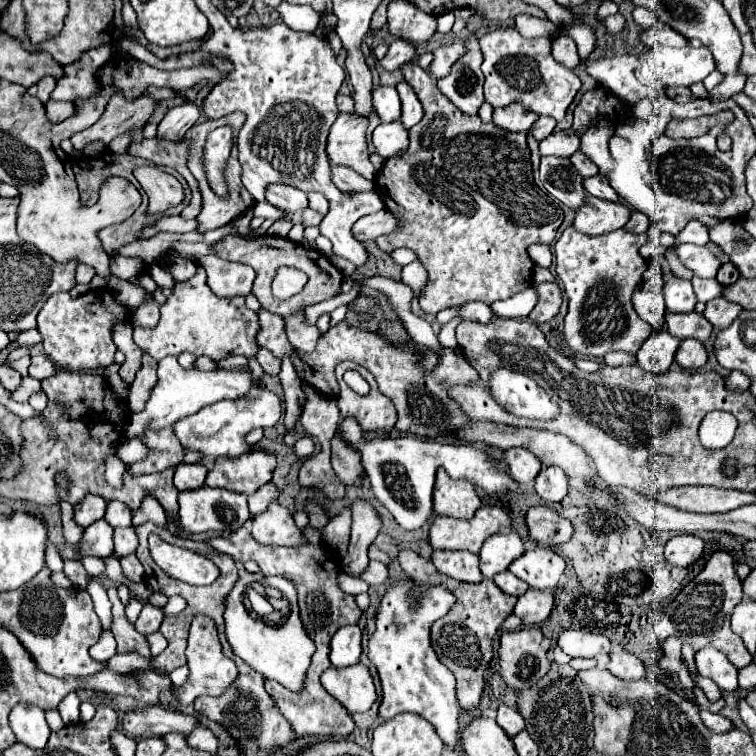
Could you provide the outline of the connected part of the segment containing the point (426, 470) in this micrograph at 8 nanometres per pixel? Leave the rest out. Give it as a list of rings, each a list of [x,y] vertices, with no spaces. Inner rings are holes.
[[[352,416],[340,418],[336,436],[340,436],[340,440],[344,440],[346,444],[352,444],[352,448],[356,448],[376,500],[382,506],[386,506],[392,512],[392,516],[396,518],[396,522],[406,530],[420,528],[428,520],[428,516],[434,512],[432,510],[432,486],[434,486],[436,470],[440,466],[444,466],[452,478],[470,480],[474,486],[482,486],[488,494],[520,490],[520,484],[514,482],[508,476],[508,472],[504,468],[500,468],[500,464],[492,462],[484,452],[470,448],[470,446],[428,442],[428,440],[418,440],[412,436],[368,438],[362,432],[360,424],[356,424],[356,420],[352,420]],[[374,474],[384,474],[384,476],[374,476]]]

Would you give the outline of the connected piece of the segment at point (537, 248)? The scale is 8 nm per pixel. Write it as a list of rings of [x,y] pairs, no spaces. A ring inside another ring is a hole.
[[[532,244],[532,246],[528,248],[528,254],[530,254],[530,258],[532,258],[538,266],[548,268],[548,266],[552,264],[552,250],[550,250],[548,244]]]

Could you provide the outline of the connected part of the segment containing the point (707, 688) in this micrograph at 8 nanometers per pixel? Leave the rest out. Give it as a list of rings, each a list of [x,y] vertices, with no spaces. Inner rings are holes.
[[[698,676],[698,678],[696,678],[696,685],[701,688],[710,702],[718,702],[718,700],[720,700],[722,692],[720,692],[720,688],[716,688],[716,684],[714,684],[712,680],[708,680],[708,678],[702,678],[702,676]]]

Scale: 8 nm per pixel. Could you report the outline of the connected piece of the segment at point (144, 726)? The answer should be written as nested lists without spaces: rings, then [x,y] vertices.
[[[152,706],[146,710],[130,710],[124,716],[124,730],[130,736],[164,736],[168,732],[180,732],[182,736],[190,736],[194,726],[200,720],[192,714],[184,714],[180,710],[164,710],[160,706]]]

